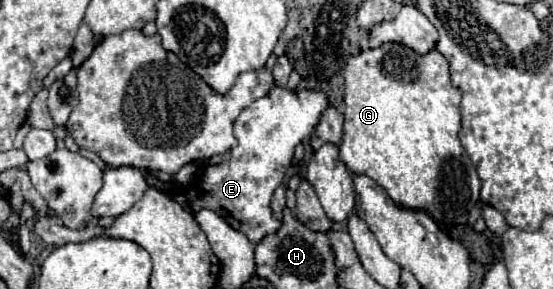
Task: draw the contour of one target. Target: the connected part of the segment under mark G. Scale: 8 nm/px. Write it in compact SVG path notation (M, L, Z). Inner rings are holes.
M383 43L377 49L367 49L361 51L359 55L351 57L347 67L345 67L345 133L343 133L343 141L339 145L339 159L345 163L345 167L355 173L355 175L367 175L371 177L375 183L379 183L387 195L391 199L395 199L397 205L407 207L407 209L421 209L427 211L439 225L445 227L453 227L453 225L465 225L469 219L469 211L475 207L475 203L479 201L479 189L481 189L481 181L477 177L477 171L469 159L469 155L465 153L465 149L459 143L459 131L461 131L461 111L459 111L459 103L461 103L461 93L459 89L455 89L449 81L449 63L447 59L437 53L435 49L431 49L431 53L427 55L419 55L413 49L399 45L399 43Z

